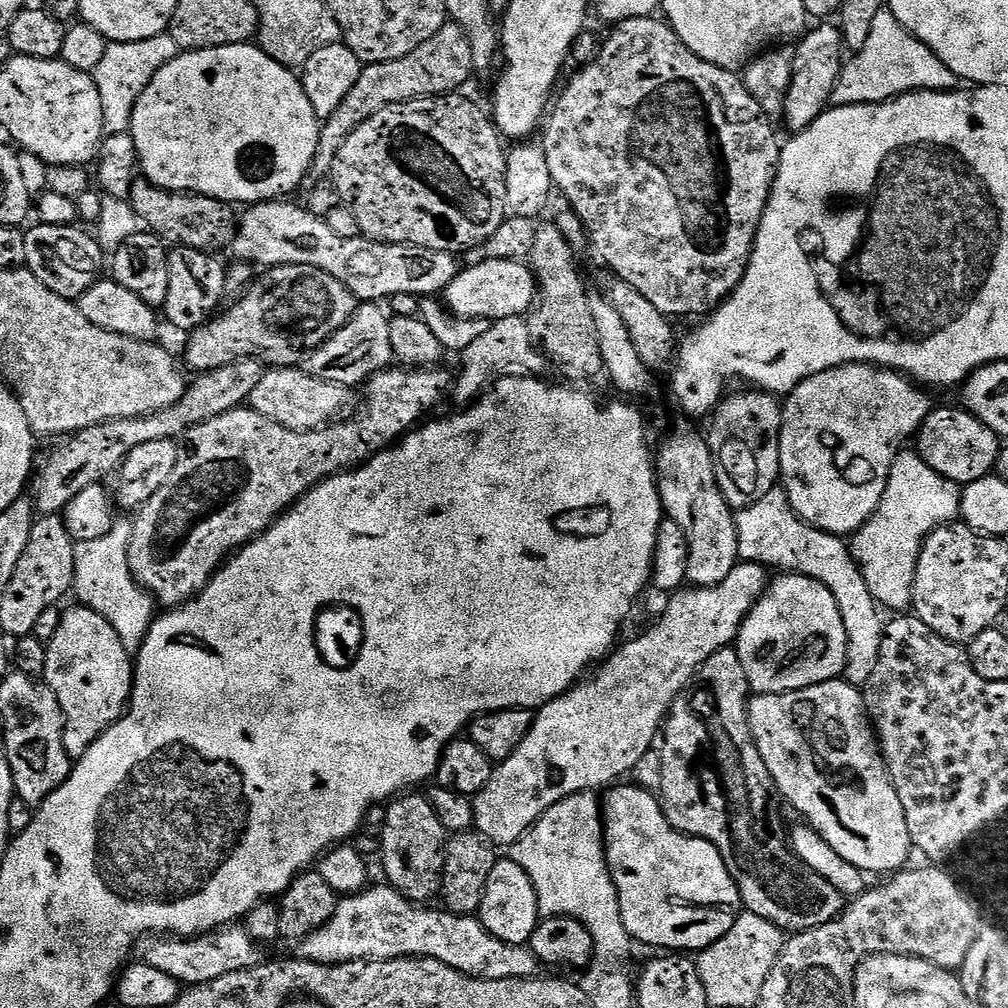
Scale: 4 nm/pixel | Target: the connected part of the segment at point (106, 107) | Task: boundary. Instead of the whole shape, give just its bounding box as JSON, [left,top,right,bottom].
[94,34,182,133]

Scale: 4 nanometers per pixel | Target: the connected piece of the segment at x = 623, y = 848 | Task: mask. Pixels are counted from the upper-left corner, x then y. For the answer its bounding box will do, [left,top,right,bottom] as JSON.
[602,782,742,954]

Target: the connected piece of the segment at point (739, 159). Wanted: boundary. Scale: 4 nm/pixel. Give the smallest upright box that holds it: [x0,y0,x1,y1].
[542,16,782,318]

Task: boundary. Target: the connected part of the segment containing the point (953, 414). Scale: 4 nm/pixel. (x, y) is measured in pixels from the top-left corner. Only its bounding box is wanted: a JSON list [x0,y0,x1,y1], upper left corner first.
[914,407,1001,486]

